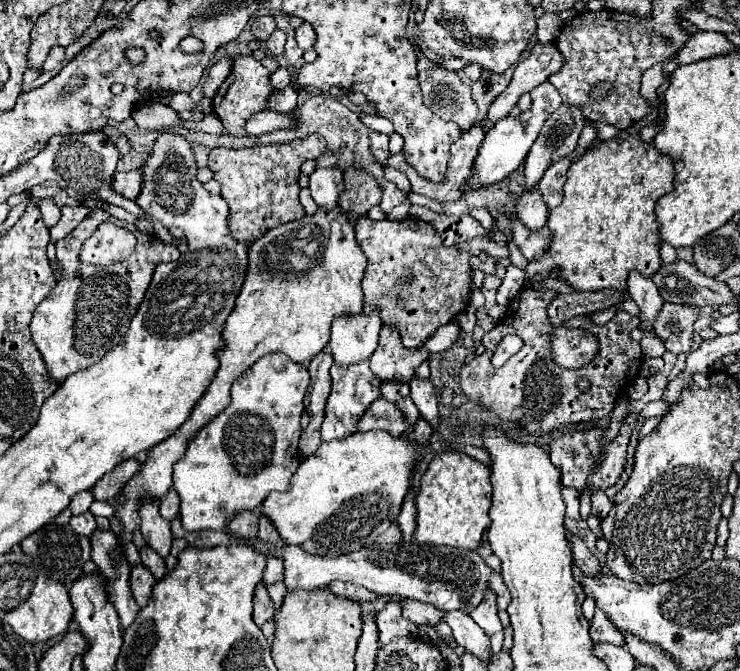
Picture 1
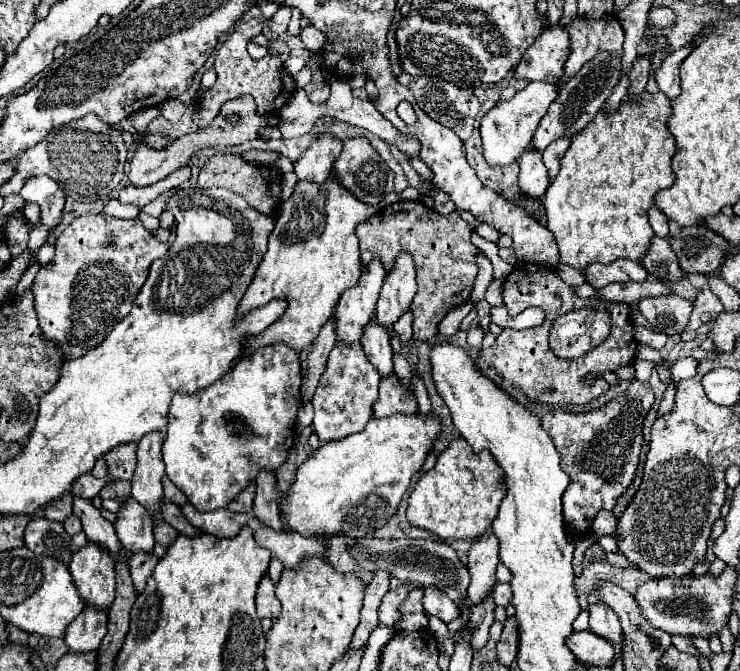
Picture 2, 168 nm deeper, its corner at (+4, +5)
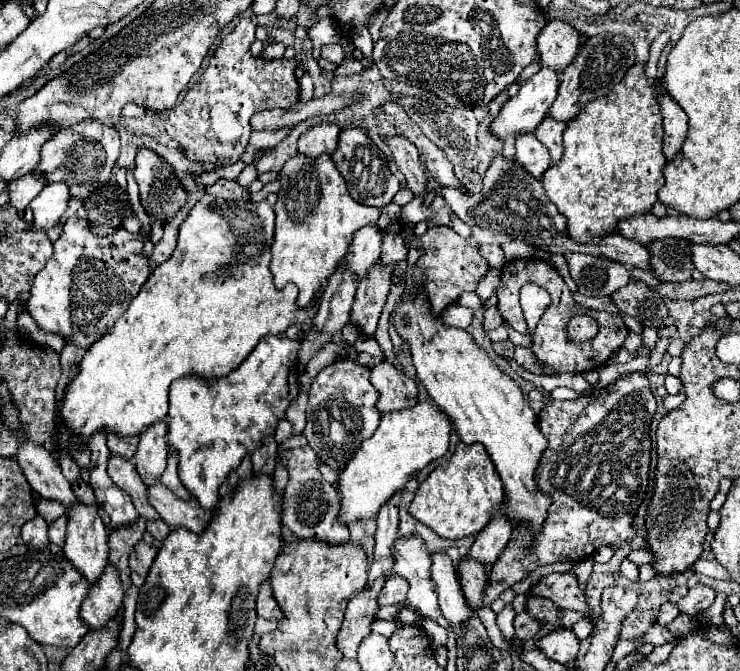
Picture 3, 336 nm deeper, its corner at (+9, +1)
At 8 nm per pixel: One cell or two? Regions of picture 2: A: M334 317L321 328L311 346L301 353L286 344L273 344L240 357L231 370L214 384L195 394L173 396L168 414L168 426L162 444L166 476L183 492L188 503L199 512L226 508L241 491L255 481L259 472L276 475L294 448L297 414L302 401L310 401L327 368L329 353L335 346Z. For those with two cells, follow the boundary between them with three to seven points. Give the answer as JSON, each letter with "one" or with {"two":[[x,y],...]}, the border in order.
{"A":{"two":[[299,353],[301,370],[299,394],[302,400]]}}

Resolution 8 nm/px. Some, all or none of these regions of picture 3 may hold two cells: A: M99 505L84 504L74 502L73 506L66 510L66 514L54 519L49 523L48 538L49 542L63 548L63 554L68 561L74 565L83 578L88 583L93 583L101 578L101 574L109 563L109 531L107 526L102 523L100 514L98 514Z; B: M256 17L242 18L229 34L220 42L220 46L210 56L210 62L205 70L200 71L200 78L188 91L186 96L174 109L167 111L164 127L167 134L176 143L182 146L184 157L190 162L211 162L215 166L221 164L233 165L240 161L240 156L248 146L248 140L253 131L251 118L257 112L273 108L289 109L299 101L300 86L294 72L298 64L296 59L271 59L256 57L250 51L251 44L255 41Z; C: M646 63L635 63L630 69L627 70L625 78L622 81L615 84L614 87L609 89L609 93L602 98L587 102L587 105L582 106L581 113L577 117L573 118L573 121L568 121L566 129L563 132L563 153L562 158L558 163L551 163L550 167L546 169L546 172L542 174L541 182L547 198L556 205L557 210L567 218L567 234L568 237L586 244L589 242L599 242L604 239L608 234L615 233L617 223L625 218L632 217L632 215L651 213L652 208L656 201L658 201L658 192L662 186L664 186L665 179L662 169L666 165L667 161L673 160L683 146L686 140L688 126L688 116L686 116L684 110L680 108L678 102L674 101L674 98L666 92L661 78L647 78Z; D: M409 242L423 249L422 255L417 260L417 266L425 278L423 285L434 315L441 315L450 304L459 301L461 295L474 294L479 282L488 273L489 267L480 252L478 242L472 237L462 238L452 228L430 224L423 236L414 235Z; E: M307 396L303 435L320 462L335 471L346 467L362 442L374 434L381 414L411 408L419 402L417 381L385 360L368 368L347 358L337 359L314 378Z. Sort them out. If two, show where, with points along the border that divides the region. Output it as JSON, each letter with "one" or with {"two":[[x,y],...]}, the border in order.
{"A":{"two":[[66,515],[65,531],[63,547]]},"B":"one","C":{"two":[[659,78],[656,86],[663,128],[661,152],[667,160]]},"D":"one","E":{"two":[[369,368],[368,379],[378,393],[376,406],[381,413]]}}

